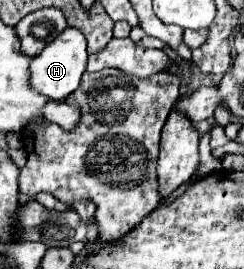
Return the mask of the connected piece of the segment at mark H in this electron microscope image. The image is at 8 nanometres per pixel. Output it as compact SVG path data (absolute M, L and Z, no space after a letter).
M66 27L40 55L34 57L34 61L30 63L30 73L32 73L32 87L50 97L50 99L66 99L78 85L80 85L80 77L86 71L86 39L82 35L82 31L78 31L76 27Z

